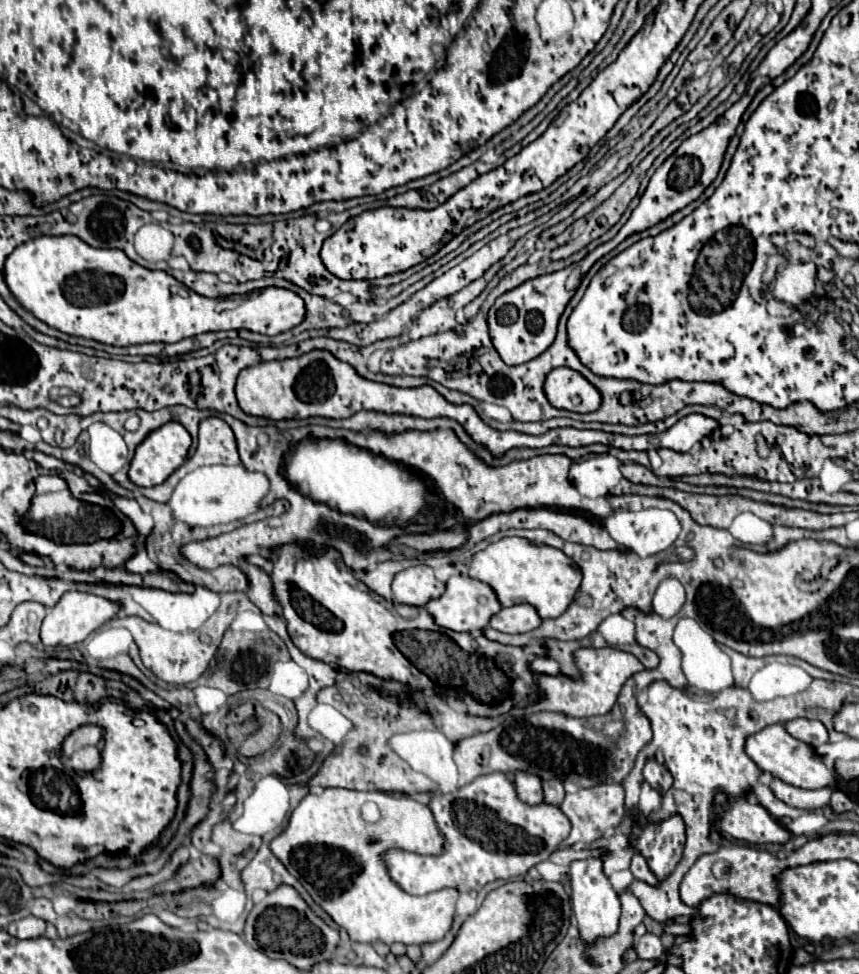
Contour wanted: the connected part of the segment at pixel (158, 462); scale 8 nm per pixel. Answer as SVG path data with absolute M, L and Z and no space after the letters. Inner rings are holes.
M167 422L167 424L159 426L157 430L147 434L147 438L135 448L135 456L133 456L133 460L129 464L129 472L127 472L129 480L137 486L157 486L157 484L165 482L169 478L169 474L185 462L189 446L191 446L191 436L179 422Z

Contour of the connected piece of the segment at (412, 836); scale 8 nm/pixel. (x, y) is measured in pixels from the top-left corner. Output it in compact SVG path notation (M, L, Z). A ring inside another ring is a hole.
M323 788L319 792L309 792L299 806L291 812L287 828L273 838L271 852L283 862L283 866L307 888L311 898L339 924L347 930L351 940L357 942L373 942L383 940L385 944L401 942L401 944L423 944L441 940L445 932L451 928L457 890L445 888L439 892L431 892L425 896L411 896L403 892L387 874L387 868L381 860L381 854L391 848L413 850L417 854L441 854L443 852L443 836L433 820L431 810L425 804L419 804L413 798L391 798L381 792L359 792L347 788ZM365 802L375 802L379 806L379 820L367 822L361 816L361 808Z

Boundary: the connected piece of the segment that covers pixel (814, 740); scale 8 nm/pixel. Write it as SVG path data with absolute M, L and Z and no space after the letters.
M795 718L795 720L791 720L791 722L785 724L785 730L793 738L797 738L797 740L809 744L809 746L819 746L819 744L825 744L829 740L827 728L819 720Z

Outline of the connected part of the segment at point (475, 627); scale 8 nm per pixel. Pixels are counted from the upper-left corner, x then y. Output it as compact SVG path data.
M457 574L447 580L445 592L439 598L427 602L425 610L433 616L435 624L441 628L449 628L455 632L481 632L483 626L489 622L489 618L501 610L501 604L497 600L495 592L491 590L491 586L487 586L485 582L479 582L475 578Z

